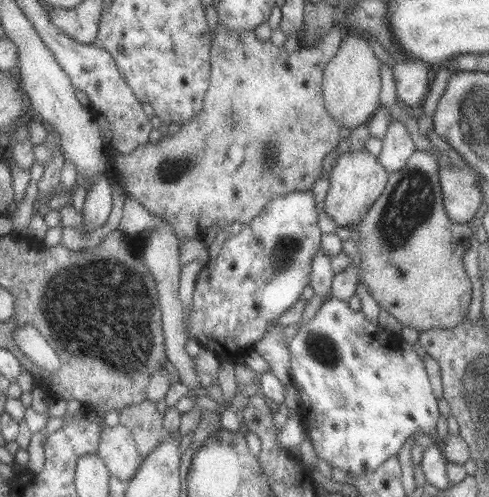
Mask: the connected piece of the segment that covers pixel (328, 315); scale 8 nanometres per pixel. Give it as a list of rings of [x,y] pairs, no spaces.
[[[330,297],[323,302],[314,318],[300,324],[298,333],[287,341],[291,356],[290,378],[302,398],[300,403],[304,406],[302,412],[310,414],[304,417],[304,420],[306,427],[310,429],[309,440],[318,459],[326,462],[331,468],[344,470],[349,475],[366,475],[366,473],[374,472],[392,456],[398,456],[400,449],[403,448],[406,440],[412,435],[426,434],[428,437],[434,437],[437,429],[436,422],[438,422],[440,416],[438,410],[439,400],[436,400],[432,392],[422,357],[416,353],[412,345],[409,345],[398,334],[389,335],[386,331],[381,330],[377,323],[368,322],[362,311],[354,311],[348,302],[334,297]]]

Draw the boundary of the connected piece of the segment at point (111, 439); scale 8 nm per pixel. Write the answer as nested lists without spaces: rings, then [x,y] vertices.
[[[122,424],[102,426],[97,456],[104,462],[109,474],[120,481],[130,481],[142,465],[143,458],[136,452],[134,438]]]

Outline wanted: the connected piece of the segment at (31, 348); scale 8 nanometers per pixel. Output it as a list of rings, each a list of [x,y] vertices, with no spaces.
[[[26,325],[24,328],[16,328],[12,336],[20,350],[44,373],[55,373],[61,367],[58,353],[36,327]]]

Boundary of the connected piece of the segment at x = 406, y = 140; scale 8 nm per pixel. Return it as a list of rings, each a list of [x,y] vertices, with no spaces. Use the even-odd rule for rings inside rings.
[[[392,118],[387,127],[382,146],[377,159],[386,172],[396,172],[404,168],[406,161],[414,154],[414,140],[406,126],[397,119]]]

